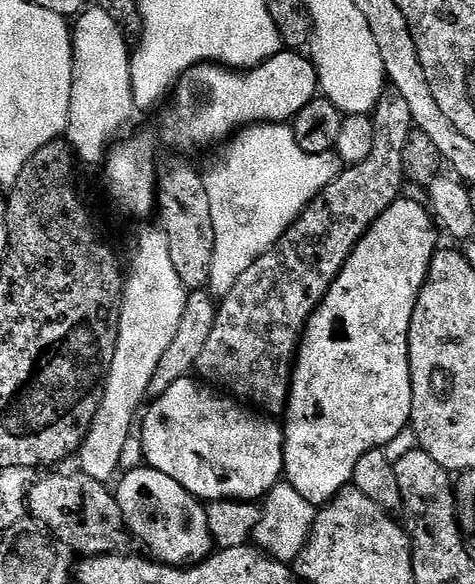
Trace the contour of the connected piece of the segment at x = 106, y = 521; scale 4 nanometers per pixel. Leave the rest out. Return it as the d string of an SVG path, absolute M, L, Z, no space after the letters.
M51 471L48 477L43 477L34 482L30 486L29 492L27 494L27 507L30 513L30 516L34 518L38 524L42 525L43 528L48 529L52 535L54 535L58 541L61 543L65 543L71 549L72 554L75 555L86 555L89 557L96 557L97 555L105 555L106 553L126 553L128 550L132 548L133 538L131 535L131 530L128 529L127 524L125 523L125 519L123 518L123 512L121 511L121 507L119 506L119 498L116 496L114 492L111 493L107 490L108 486L104 484L102 481L98 481L97 479L89 479L86 475L78 471L72 471L72 473L55 473L59 471Z

